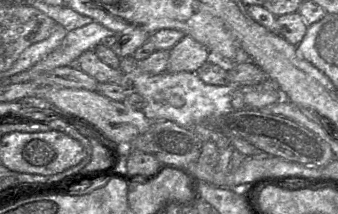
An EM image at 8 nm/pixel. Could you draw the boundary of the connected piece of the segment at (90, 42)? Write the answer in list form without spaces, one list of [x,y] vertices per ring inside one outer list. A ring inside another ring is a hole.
[[[98,22],[67,32],[62,44],[34,66],[37,70],[51,70],[56,67],[76,65],[77,59],[86,51],[94,50],[108,36],[116,34]]]

